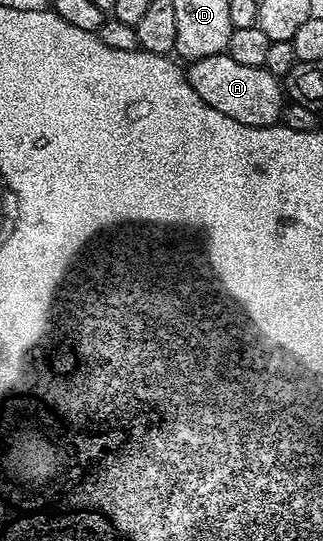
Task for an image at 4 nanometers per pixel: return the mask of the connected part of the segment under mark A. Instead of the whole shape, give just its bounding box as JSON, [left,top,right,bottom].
[187,54,287,128]

